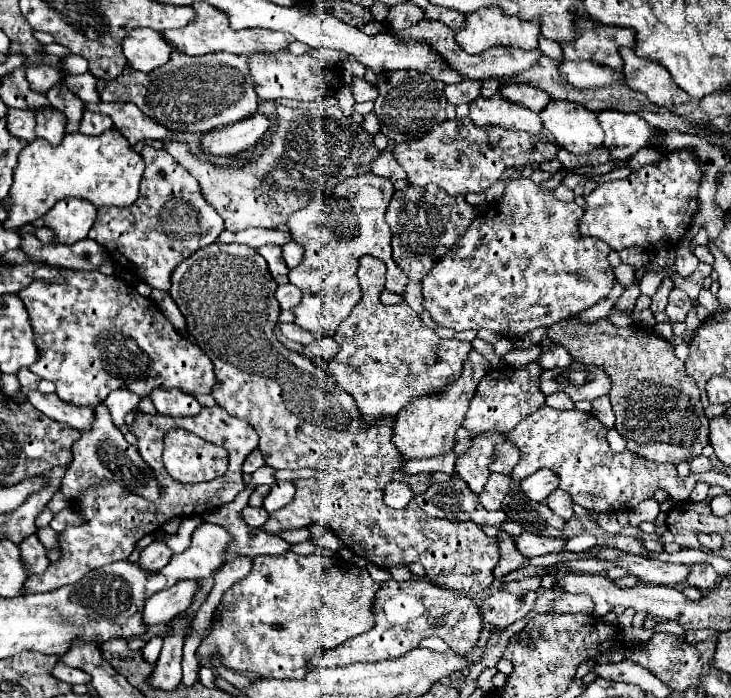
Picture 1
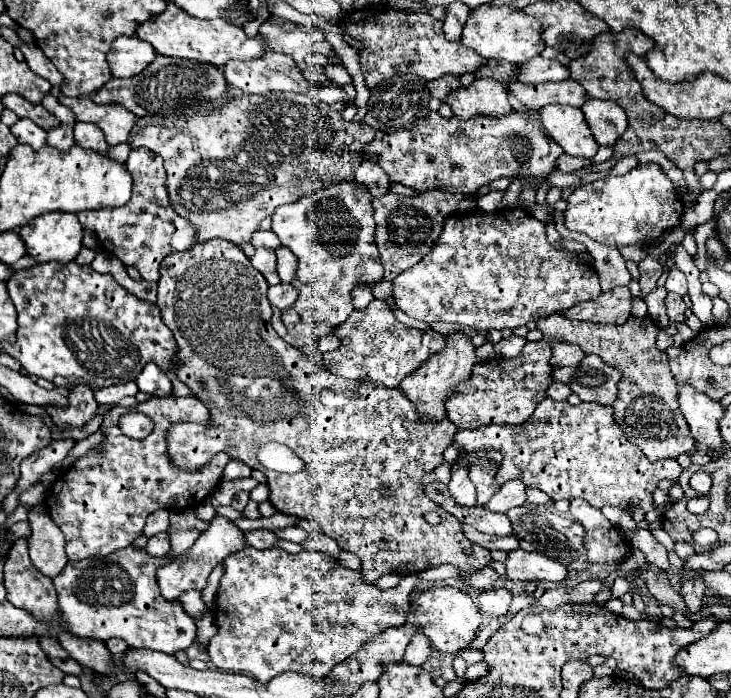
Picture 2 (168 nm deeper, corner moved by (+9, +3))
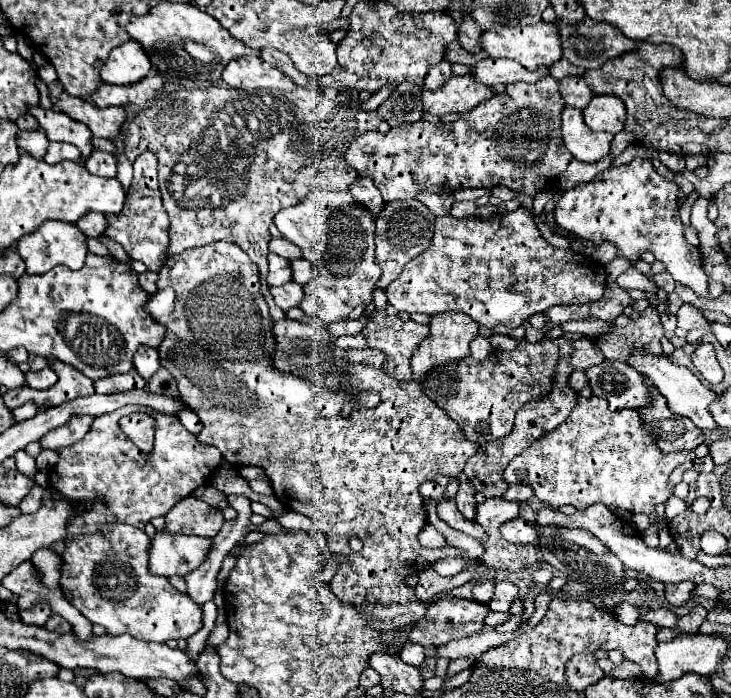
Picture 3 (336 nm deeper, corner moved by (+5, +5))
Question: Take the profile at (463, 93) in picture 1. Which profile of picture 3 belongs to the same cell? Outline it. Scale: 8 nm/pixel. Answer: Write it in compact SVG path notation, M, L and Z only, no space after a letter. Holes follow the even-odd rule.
M441 62L441 66L433 66L433 70L429 70L429 74L425 78L425 88L427 90L439 90L451 76L453 76L451 64Z

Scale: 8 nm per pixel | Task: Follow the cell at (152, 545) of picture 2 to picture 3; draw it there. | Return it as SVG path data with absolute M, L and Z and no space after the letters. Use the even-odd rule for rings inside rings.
M189 496L183 498L169 514L165 516L165 532L169 534L195 534L195 536L205 536L213 538L223 526L223 516L221 510L211 508L203 500Z

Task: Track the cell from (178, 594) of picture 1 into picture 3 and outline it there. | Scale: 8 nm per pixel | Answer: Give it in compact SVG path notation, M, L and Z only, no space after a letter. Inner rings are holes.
M157 532L149 548L149 570L163 578L185 576L201 566L211 548L211 538Z

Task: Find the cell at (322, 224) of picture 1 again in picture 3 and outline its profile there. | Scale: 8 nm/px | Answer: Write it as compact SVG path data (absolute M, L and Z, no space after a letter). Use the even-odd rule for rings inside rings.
M319 190L311 192L299 204L279 210L275 226L285 240L299 246L303 256L319 268L319 274L305 286L305 298L301 302L303 312L325 324L357 320L371 302L373 288L381 278L381 266L375 260L375 218L371 212L359 204L349 190ZM323 248L327 248L327 256Z

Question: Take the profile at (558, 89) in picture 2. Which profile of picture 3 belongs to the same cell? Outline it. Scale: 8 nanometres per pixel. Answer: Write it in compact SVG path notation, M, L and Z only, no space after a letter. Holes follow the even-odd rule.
M567 76L559 80L559 90L561 90L561 98L565 100L565 104L579 108L579 110L583 110L593 98L593 92L589 90L583 76Z

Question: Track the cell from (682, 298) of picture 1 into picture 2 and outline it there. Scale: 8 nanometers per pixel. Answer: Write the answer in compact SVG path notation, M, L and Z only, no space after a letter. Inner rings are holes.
M667 294L667 314L673 324L685 322L685 310L687 306L679 294Z

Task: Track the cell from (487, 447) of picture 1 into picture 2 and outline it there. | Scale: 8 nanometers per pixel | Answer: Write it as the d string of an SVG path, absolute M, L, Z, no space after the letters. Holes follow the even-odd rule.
M461 462L453 464L453 472L451 472L451 482L449 482L449 492L453 496L453 500L461 506L477 506L477 496L475 496L475 486L469 480L469 472L467 466Z

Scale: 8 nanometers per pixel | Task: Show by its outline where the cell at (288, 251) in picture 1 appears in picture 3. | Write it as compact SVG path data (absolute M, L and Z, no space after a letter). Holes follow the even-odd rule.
M303 256L297 260L291 260L291 270L293 270L295 282L309 282L317 274L317 268L313 268L309 260L305 260Z

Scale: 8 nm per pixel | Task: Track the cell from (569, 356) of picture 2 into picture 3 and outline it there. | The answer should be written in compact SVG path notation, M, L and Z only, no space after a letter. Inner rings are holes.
M579 338L573 340L573 352L571 352L571 366L573 370L587 370L593 364L599 364L603 360L603 354L593 346L591 340Z

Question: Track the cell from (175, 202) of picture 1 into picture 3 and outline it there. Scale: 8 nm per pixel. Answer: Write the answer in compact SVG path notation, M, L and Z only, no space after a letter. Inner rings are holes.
M145 150L133 162L135 174L133 174L133 182L129 186L123 210L119 214L105 216L109 222L105 236L111 238L113 242L121 244L131 258L141 260L153 272L159 272L163 268L163 262L167 258L167 248L169 248L169 216L163 208L161 192L157 186L157 162L159 162L157 154L151 150Z

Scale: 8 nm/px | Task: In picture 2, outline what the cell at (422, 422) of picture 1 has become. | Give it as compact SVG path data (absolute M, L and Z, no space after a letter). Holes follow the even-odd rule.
M451 332L445 336L445 348L441 352L433 354L425 364L421 364L421 368L417 372L409 374L401 382L405 396L415 404L421 420L437 422L447 416L447 412L445 412L447 396L451 396L451 392L459 384L469 380L469 374L471 374L475 362L477 362L475 360L475 346L473 346L471 338L465 332Z

